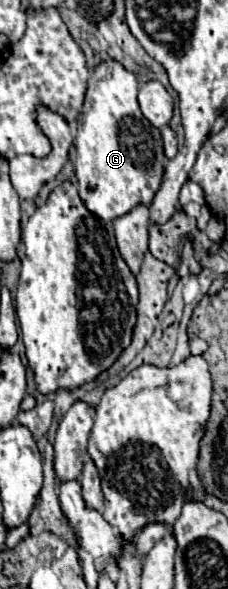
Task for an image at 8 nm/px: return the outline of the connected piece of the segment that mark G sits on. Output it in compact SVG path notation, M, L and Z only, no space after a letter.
M106 59L88 77L86 99L76 119L74 171L84 205L100 219L112 221L126 215L138 203L150 205L164 171L162 135L142 115L138 105L138 81L116 59Z

